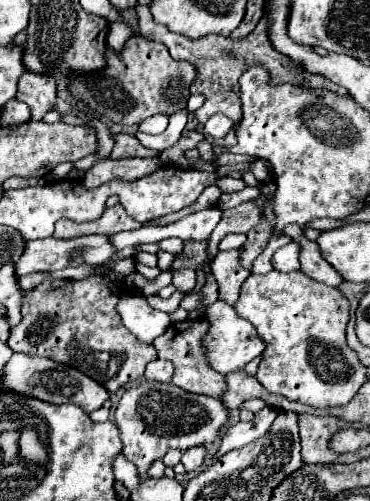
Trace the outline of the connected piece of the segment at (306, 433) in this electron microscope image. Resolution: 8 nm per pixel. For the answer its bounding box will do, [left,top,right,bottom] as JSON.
[298,414,350,464]

